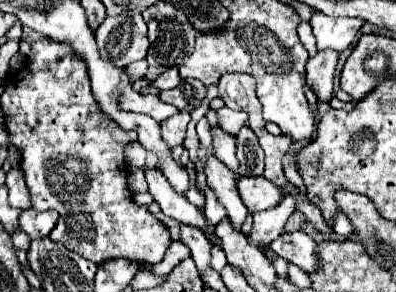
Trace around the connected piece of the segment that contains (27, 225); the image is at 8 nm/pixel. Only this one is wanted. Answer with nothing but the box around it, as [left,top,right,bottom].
[18,209,58,239]

